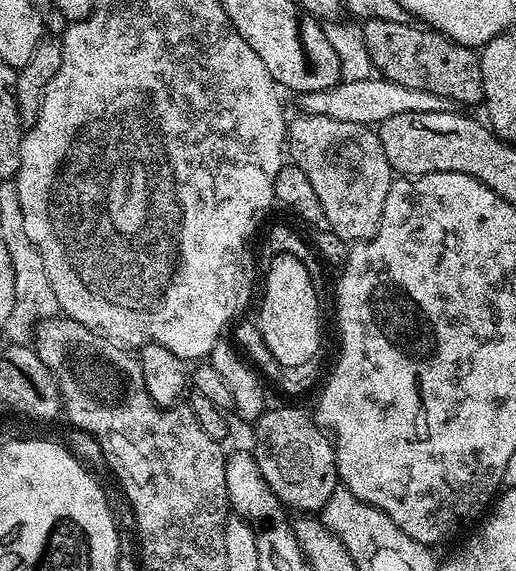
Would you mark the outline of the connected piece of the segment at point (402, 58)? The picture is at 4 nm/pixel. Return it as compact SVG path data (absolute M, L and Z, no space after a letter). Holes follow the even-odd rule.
M368 18L361 25L374 70L382 78L420 91L449 96L462 106L484 102L483 71L476 48L460 45L444 33L413 23L387 23L387 19ZM421 28L421 29L416 29Z

